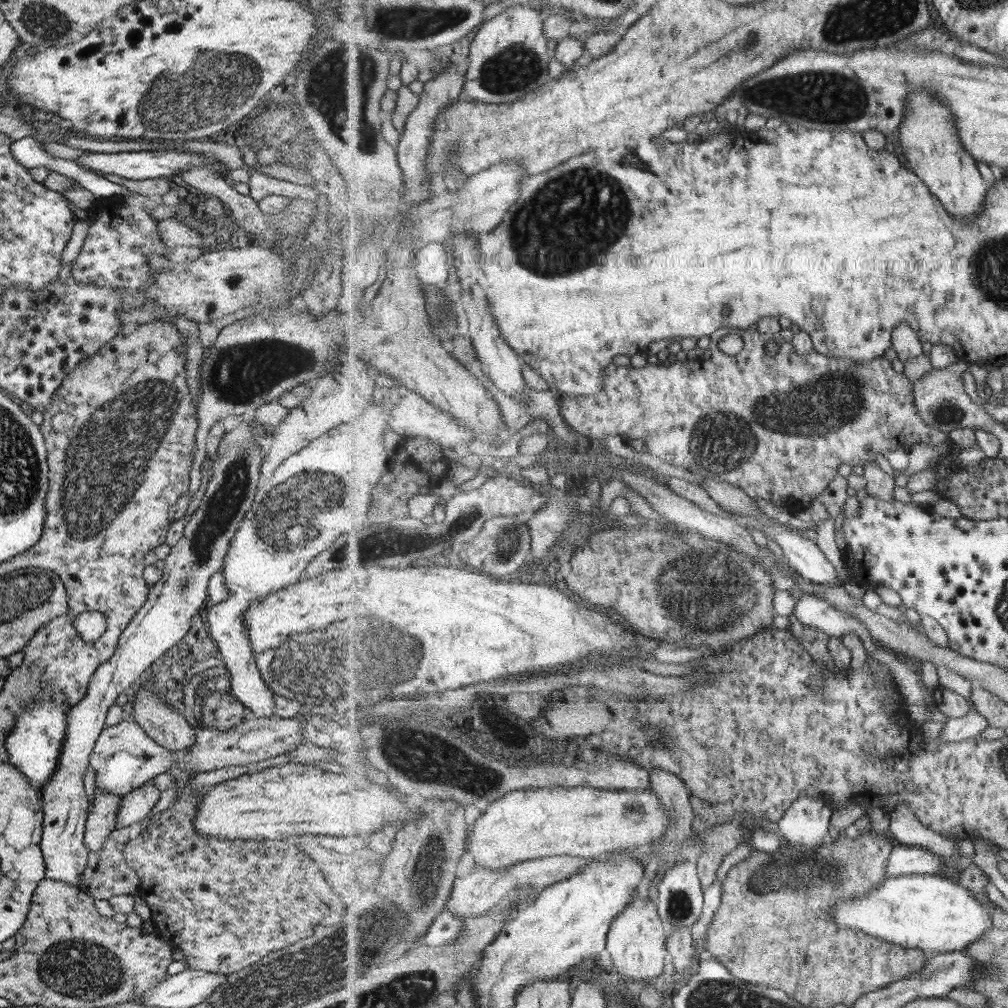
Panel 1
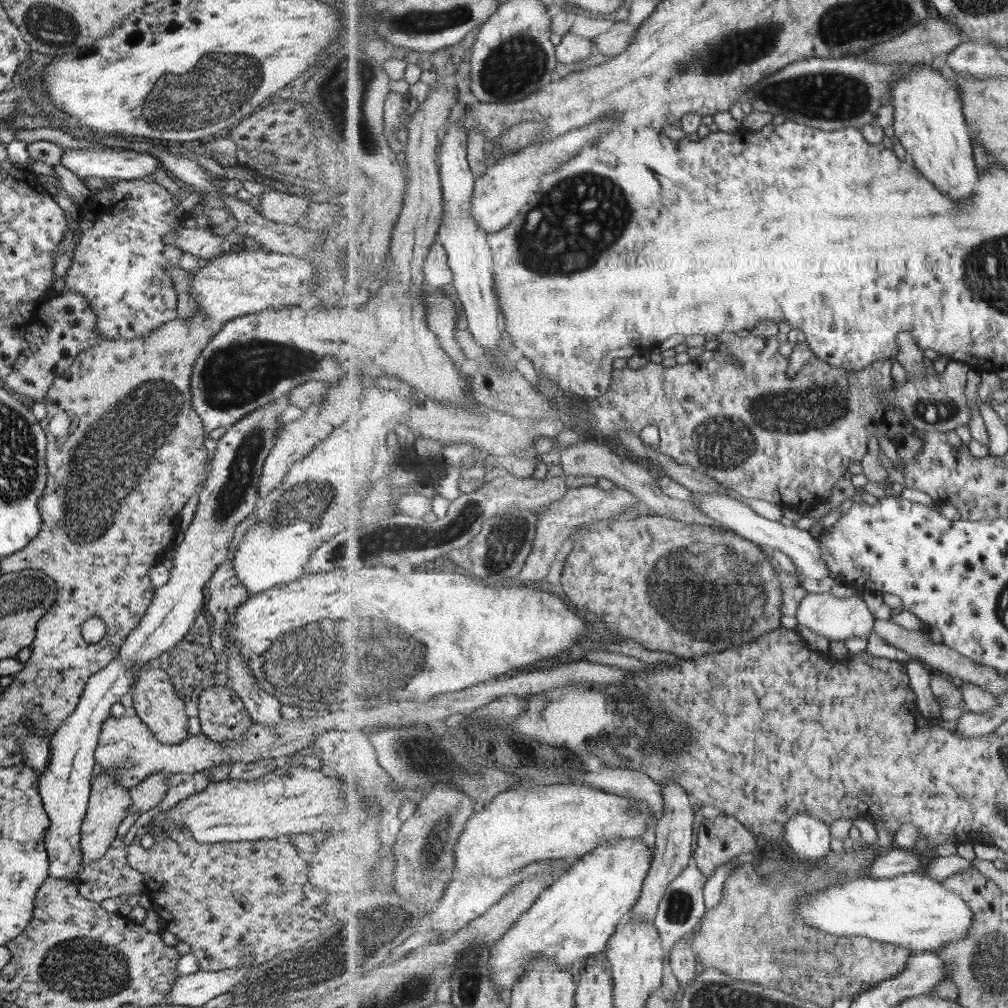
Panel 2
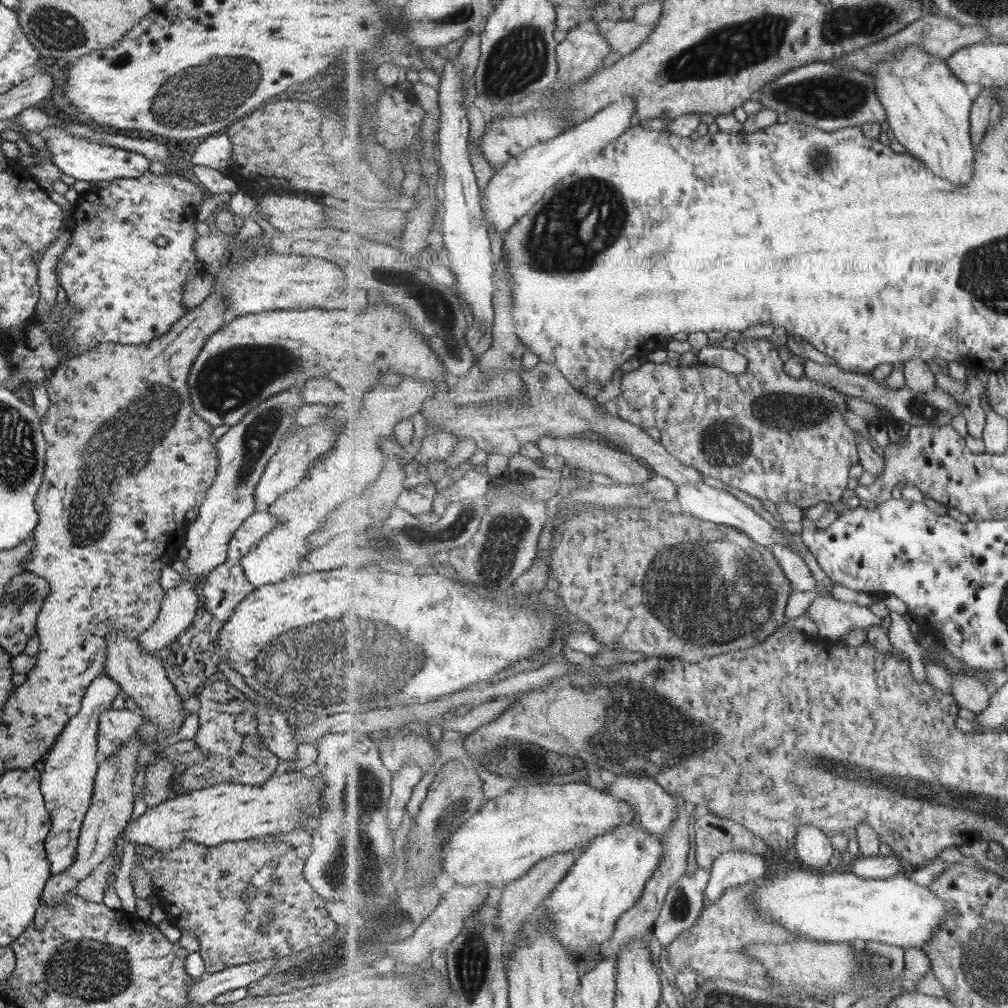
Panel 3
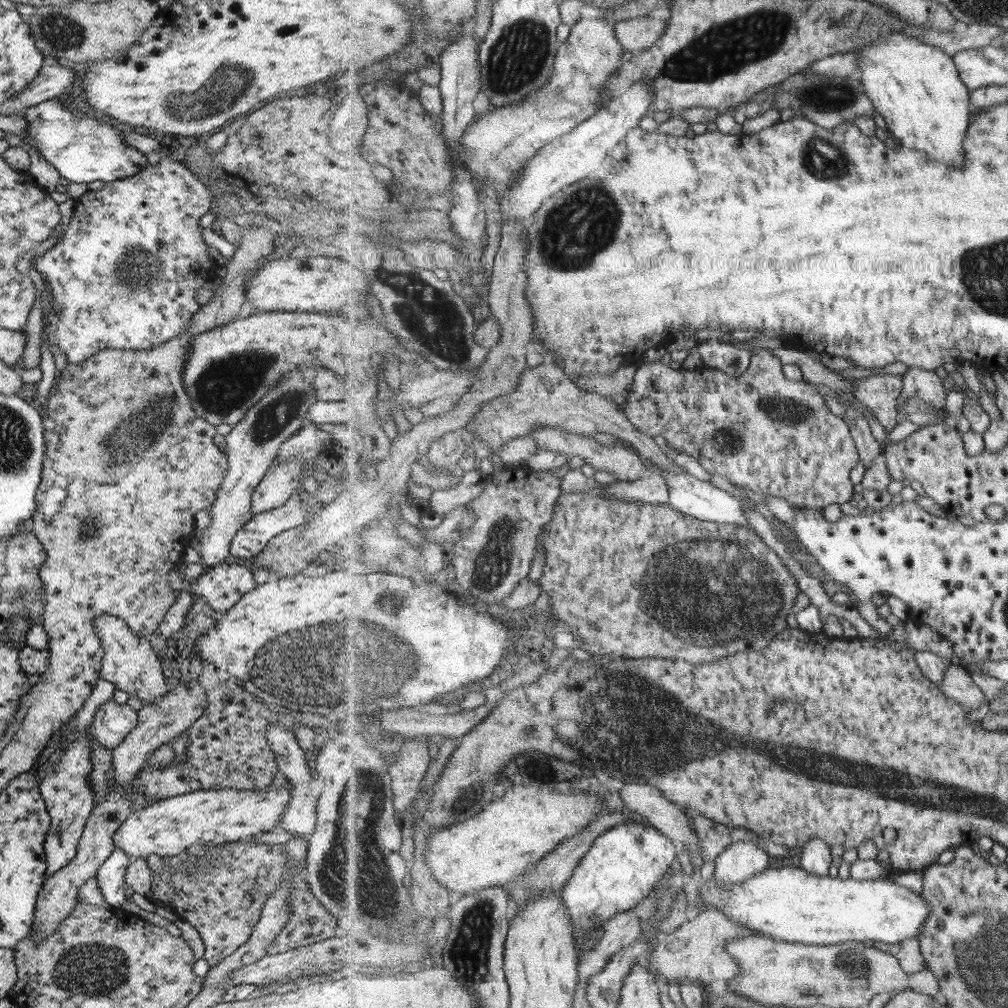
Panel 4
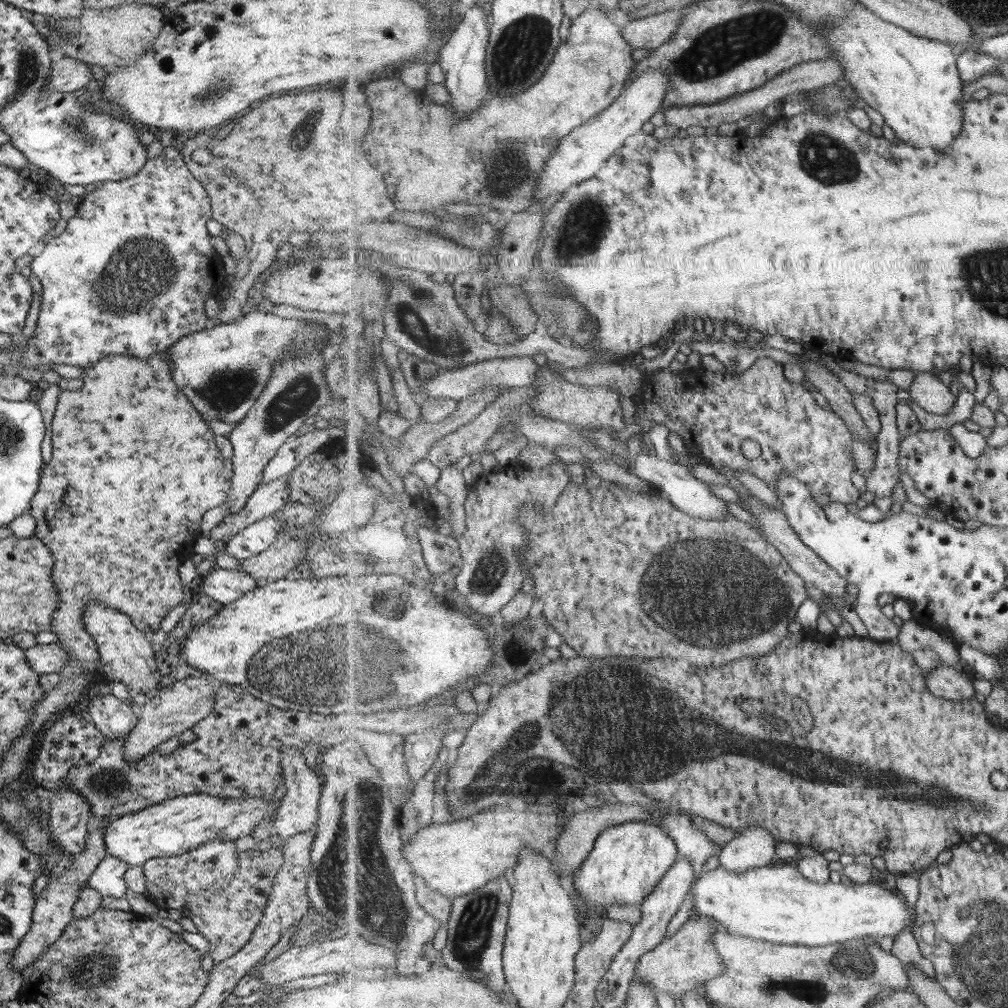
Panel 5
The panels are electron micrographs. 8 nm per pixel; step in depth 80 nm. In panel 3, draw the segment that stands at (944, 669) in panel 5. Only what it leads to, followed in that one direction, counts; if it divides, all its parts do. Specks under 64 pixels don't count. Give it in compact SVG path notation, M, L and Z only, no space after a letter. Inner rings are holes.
M967 673L953 674L952 694L962 708L974 713L983 712L989 705L993 690Z

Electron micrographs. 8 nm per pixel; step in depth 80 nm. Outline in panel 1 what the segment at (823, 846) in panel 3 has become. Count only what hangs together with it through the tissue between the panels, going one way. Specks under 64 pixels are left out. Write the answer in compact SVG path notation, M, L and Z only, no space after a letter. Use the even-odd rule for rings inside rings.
M807 796L796 800L780 820L779 828L789 842L805 850L815 850L829 839L829 823L834 814L824 796Z

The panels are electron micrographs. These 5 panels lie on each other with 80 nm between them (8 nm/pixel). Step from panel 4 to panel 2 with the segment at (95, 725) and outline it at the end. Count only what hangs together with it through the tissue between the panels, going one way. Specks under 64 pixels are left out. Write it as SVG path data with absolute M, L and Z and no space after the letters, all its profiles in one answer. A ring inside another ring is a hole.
M110 715L101 723L98 741L94 750L94 759L101 771L111 773L118 785L123 785L128 789L134 787L142 778L150 774L163 771L165 773L180 773L188 776L194 772L201 772L217 765L232 763L233 761L255 761L267 758L276 759L278 756L287 756L303 747L309 746L314 739L314 734L324 730L326 722L321 722L318 717L310 717L299 720L299 718L282 719L277 724L256 724L247 729L243 741L240 742L218 742L218 740L209 740L202 734L189 735L181 742L172 745L161 744L146 727L146 724L137 716L120 716L118 718Z

